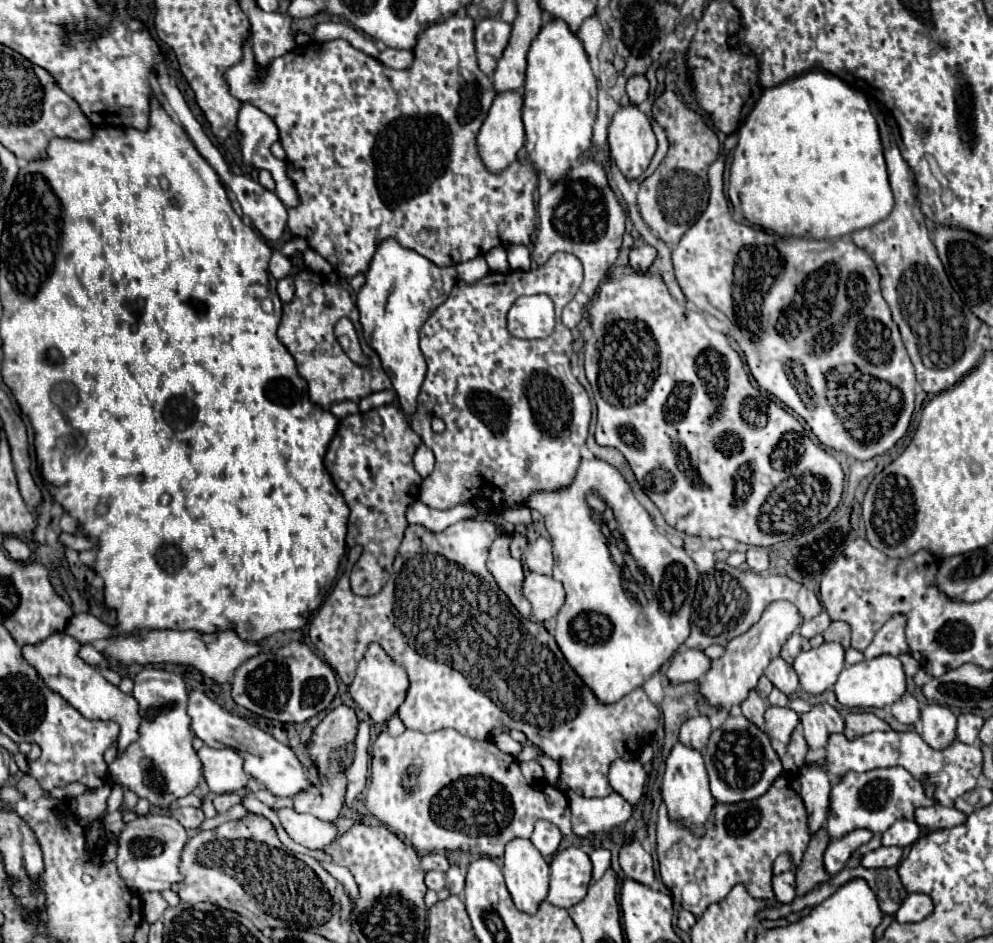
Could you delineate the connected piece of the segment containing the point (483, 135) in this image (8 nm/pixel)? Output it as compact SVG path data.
M518 91L496 93L494 103L492 103L492 107L482 123L482 129L476 137L480 159L484 161L486 169L492 173L504 171L512 161L516 161L516 153L526 143L524 123L522 123L522 103L524 103L524 99L522 99L522 93L518 93Z

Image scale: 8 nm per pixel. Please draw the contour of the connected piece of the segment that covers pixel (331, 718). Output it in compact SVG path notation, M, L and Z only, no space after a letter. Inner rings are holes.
M348 705L336 707L314 727L310 739L306 741L306 749L308 749L308 755L312 757L312 763L318 769L320 779L318 779L318 783L312 783L306 791L302 791L294 797L294 811L296 813L310 813L322 821L336 821L338 819L342 805L344 805L348 779L346 779L346 763L336 755L336 751L354 743L356 731L358 731L358 717L356 717L354 709Z

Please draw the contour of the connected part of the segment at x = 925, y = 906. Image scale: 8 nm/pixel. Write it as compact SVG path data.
M910 893L900 905L900 909L896 913L896 921L900 921L900 923L922 921L932 911L934 911L934 903L932 903L932 899L928 895L924 895L924 893Z

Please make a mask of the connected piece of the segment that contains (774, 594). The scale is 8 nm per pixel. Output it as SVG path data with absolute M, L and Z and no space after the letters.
M716 563L714 571L702 575L698 579L694 611L690 617L692 633L684 641L684 645L698 649L698 651L704 651L706 647L710 647L714 643L726 645L734 637L746 633L760 619L760 613L766 609L766 605L770 605L772 601L780 601L780 599L792 601L800 609L800 615L804 619L812 619L822 611L816 593L812 593L810 589L806 589L804 585L800 585L788 577L780 577L780 575L762 577L752 571L734 569L728 563Z

